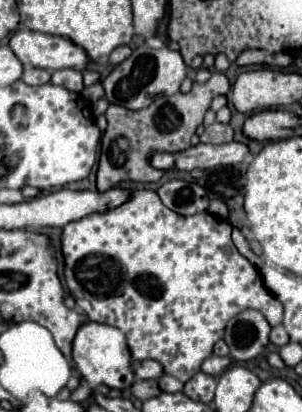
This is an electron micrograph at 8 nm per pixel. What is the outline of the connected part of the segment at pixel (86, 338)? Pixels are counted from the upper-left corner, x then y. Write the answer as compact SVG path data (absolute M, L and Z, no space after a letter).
M87 322L83 328L79 328L75 340L73 340L73 362L77 370L83 374L83 378L91 386L105 384L111 390L129 390L135 382L135 374L131 368L131 352L127 348L127 340L123 332L119 332L113 326L107 324L95 324Z

